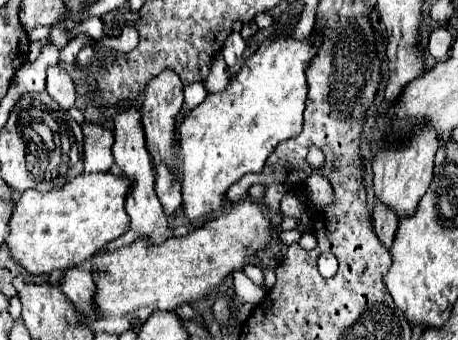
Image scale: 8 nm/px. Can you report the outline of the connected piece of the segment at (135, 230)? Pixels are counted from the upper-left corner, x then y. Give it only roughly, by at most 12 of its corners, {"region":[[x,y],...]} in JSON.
{"region":[[140,113],[116,115],[116,165],[132,179],[126,197],[130,229],[114,251],[174,233],[154,191],[156,173],[144,143]]}

